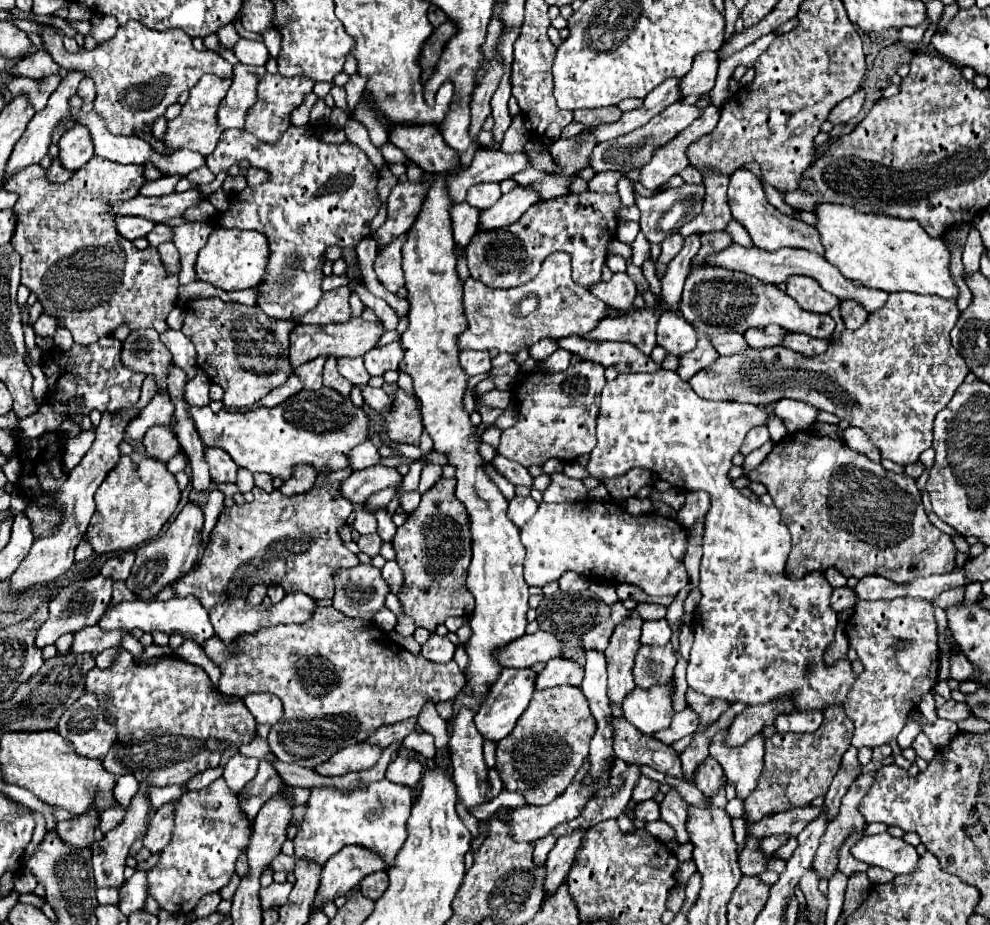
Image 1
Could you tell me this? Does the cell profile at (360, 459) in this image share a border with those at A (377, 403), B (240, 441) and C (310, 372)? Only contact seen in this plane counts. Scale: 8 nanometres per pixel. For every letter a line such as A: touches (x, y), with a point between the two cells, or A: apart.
A: apart
B: touches (351, 448)
C: apart

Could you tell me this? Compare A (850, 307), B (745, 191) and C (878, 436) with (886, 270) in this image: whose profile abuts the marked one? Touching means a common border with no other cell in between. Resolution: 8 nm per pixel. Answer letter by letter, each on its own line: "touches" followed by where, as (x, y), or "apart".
A: apart
B: touches (819, 239)
C: touches (922, 294)

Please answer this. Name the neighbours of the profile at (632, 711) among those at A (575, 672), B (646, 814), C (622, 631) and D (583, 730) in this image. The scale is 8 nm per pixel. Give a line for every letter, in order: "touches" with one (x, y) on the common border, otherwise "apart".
A: apart
B: apart
C: touches (625, 695)
D: apart

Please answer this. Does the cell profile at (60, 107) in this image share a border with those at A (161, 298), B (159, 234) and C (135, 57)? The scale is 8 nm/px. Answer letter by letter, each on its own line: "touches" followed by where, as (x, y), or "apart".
A: touches (18, 171)
B: apart
C: touches (77, 70)

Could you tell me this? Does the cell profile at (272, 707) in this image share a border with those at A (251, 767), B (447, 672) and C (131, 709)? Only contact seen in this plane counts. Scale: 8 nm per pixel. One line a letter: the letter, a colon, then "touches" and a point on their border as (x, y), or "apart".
A: apart
B: touches (270, 694)
C: touches (248, 710)

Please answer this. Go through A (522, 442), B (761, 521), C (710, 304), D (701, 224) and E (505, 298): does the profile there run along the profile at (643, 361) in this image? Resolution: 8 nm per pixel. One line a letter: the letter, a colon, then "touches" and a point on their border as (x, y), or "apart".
A: touches (594, 362)
B: touches (639, 372)
C: apart
D: apart
E: touches (570, 335)

